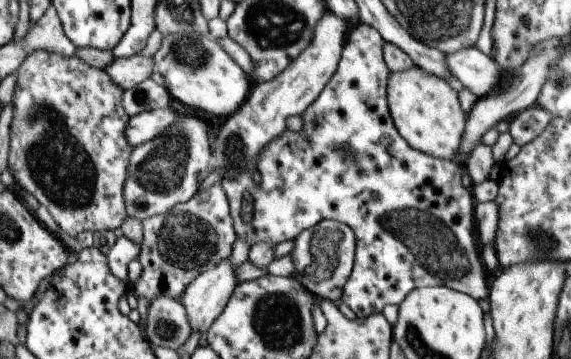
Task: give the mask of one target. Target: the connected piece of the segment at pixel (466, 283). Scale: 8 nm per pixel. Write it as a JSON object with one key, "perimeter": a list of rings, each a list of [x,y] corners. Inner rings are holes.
{"perimeter":[[[360,22],[351,25],[348,38],[346,38],[345,45],[341,50],[336,70],[328,79],[320,94],[316,96],[314,102],[307,106],[302,114],[299,114],[302,119],[300,130],[294,132],[284,129],[275,139],[266,143],[263,146],[263,151],[260,151],[259,155],[255,158],[255,172],[248,174],[246,171],[240,171],[235,174],[235,177],[226,175],[219,180],[222,190],[228,197],[230,218],[234,222],[234,232],[246,244],[249,244],[250,247],[256,243],[268,243],[275,246],[284,240],[293,241],[300,234],[300,231],[312,228],[322,219],[338,221],[349,226],[355,236],[355,255],[350,276],[348,276],[348,280],[344,283],[339,302],[344,302],[354,312],[355,316],[361,319],[365,316],[381,312],[386,305],[398,306],[412,289],[418,287],[444,285],[446,288],[467,294],[474,300],[488,299],[489,293],[487,288],[487,272],[481,260],[480,248],[476,239],[475,220],[473,217],[475,200],[471,195],[470,189],[462,186],[460,181],[460,176],[464,172],[463,168],[454,161],[439,159],[408,146],[408,143],[398,134],[387,107],[386,87],[390,72],[383,61],[381,51],[383,44],[384,40],[375,28]],[[245,194],[250,194],[250,198],[252,198],[253,208],[250,222],[242,222],[242,218],[240,218],[240,200],[242,200]]]}

